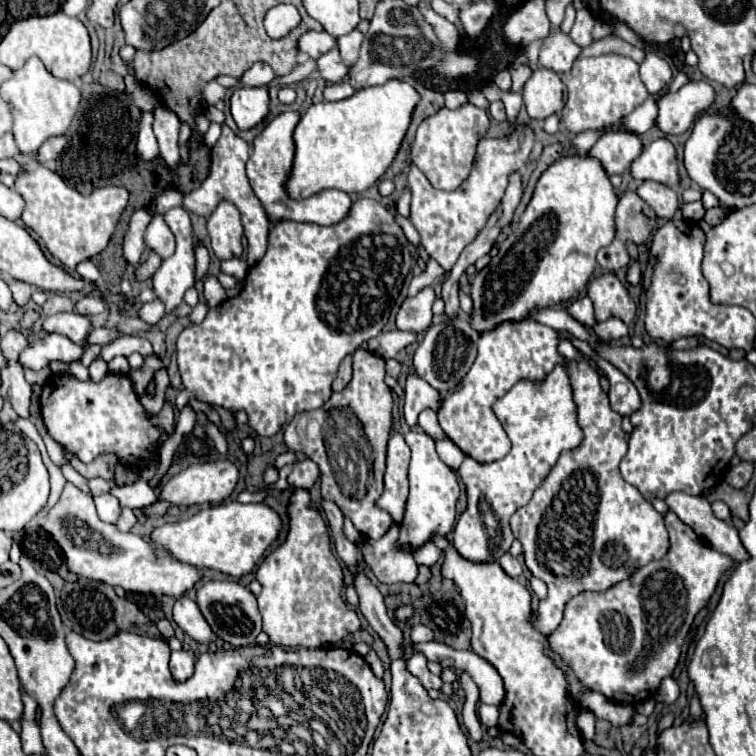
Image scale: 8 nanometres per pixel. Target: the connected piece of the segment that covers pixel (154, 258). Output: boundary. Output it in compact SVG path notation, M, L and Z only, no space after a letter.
M151 253L143 263L135 267L135 277L137 281L147 281L153 277L153 273L161 267L161 257L157 253Z

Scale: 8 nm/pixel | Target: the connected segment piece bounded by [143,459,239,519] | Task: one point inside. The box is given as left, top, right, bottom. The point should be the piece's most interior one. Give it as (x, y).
(213, 482)

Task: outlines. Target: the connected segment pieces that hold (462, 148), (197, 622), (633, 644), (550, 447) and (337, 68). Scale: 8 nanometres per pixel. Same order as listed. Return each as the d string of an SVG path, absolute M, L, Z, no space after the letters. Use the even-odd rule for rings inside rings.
M463 103L457 109L441 107L435 115L423 119L417 127L417 135L411 147L411 161L421 169L435 189L455 191L467 177L475 159L477 143L489 131L489 115L485 109L475 107L473 103Z
M183 595L175 601L173 619L197 643L211 643L215 639L213 629L209 627L203 613L199 611L199 605L193 599L189 599L187 595Z
M671 511L665 513L665 527L671 539L671 549L667 557L647 563L645 567L635 571L635 575L621 581L619 585L613 585L605 593L579 593L577 597L573 597L565 605L561 625L547 639L549 647L565 659L573 673L591 691L603 693L605 697L619 703L635 705L639 701L645 701L653 697L665 677L671 677L679 663L681 647L695 615L715 593L719 579L735 565L735 561L725 553L703 545L695 531L679 521L679 517L675 517L675 513Z
M557 365L541 381L521 379L515 383L511 391L495 401L493 413L513 443L509 455L489 463L465 457L457 469L467 491L467 509L453 527L453 543L455 549L471 561L497 561L505 551L509 551L515 539L509 529L509 517L531 501L535 489L541 487L545 477L551 473L559 455L577 449L583 441L571 379L563 365Z
M333 47L331 51L327 51L325 55L321 55L317 59L317 71L321 73L321 77L327 83L337 83L337 81L341 81L347 75L347 67L343 65L343 61L339 57L337 47Z

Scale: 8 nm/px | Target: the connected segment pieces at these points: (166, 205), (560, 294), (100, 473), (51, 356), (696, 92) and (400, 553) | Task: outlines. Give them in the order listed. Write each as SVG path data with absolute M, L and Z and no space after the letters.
M168 189L163 191L153 202L153 214L165 214L169 209L173 207L182 206L183 197L174 189Z
M567 155L559 157L537 181L531 203L521 215L519 225L513 233L501 243L499 253L491 263L477 273L471 283L473 297L473 315L471 325L479 333L495 329L503 321L523 321L529 311L535 307L553 307L557 303L567 303L575 299L587 285L593 267L595 255L601 247L607 247L615 239L615 209L619 197L611 185L599 159L591 155Z
M105 453L105 455L99 455L93 463L85 465L81 463L77 457L71 459L71 467L81 473L85 479L95 479L95 477L101 477L105 481L113 481L113 473L115 473L115 467L117 467L117 457L111 455L111 453Z
M47 335L45 339L39 339L33 343L33 347L27 347L21 355L19 361L23 367L31 369L41 369L47 367L53 361L77 361L83 355L83 349L75 343L71 343L63 335Z
M691 81L691 83L683 85L679 91L665 93L665 95L659 97L659 101L657 101L659 113L657 113L655 125L667 135L681 135L681 133L685 133L691 127L691 123L695 121L697 113L709 109L713 105L713 101L715 101L715 91L713 91L713 87L707 81Z
M395 523L381 539L363 541L361 551L367 567L381 583L413 583L417 563L409 549L399 545L399 525Z

